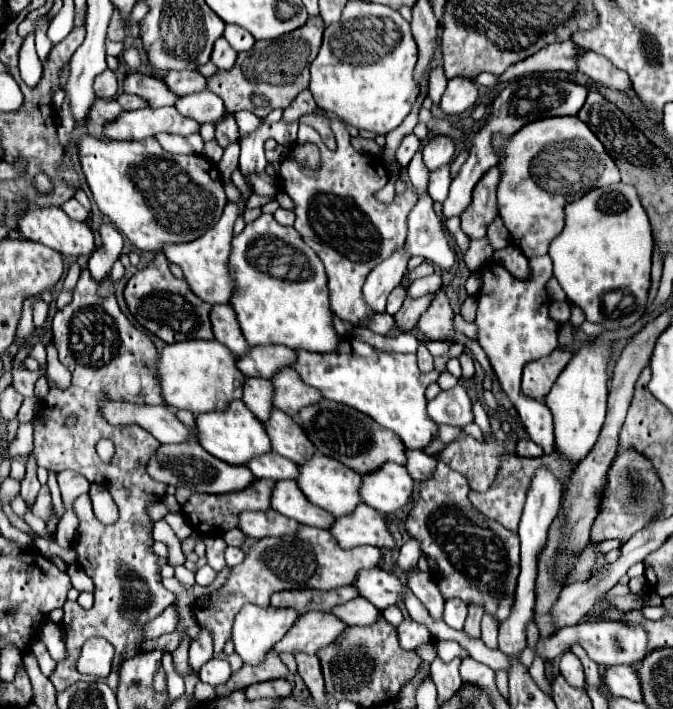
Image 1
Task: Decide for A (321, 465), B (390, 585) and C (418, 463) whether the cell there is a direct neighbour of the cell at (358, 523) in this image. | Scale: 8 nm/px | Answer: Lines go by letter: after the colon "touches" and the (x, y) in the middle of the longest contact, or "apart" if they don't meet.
A: touches (350, 513)
B: apart
C: apart

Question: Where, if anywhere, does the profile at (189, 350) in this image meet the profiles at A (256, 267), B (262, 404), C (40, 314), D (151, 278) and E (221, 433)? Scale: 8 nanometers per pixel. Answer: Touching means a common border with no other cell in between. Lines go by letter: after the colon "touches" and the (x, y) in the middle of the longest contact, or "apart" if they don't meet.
A: apart
B: touches (242, 387)
C: apart
D: touches (190, 339)
E: touches (218, 410)

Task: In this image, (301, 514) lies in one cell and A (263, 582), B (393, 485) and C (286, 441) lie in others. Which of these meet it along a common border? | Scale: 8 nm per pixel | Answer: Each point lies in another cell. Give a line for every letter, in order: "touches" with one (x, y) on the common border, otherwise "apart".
A: touches (313, 526)
B: apart
C: apart

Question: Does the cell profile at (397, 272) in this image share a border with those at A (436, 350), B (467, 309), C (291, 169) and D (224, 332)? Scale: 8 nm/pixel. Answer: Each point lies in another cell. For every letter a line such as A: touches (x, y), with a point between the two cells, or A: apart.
A: apart
B: apart
C: touches (369, 273)
D: apart

